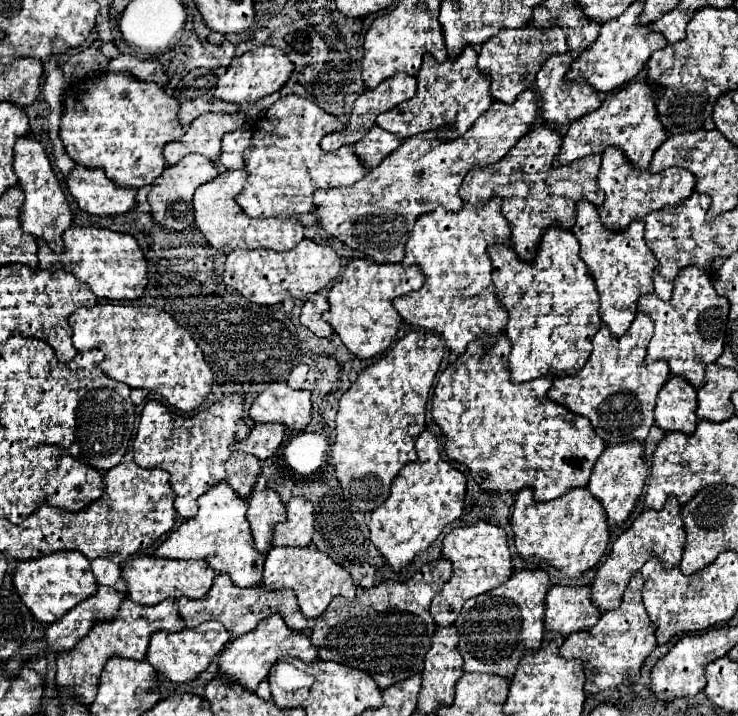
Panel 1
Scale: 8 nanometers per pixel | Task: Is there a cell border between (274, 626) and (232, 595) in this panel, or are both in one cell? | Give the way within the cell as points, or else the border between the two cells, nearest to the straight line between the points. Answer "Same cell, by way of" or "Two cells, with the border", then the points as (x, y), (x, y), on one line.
Two cells, with the border (234, 639), (254, 631), (262, 620), (271, 615), (282, 616), (286, 626), (291, 631), (305, 632), (307, 629), (311, 629)

